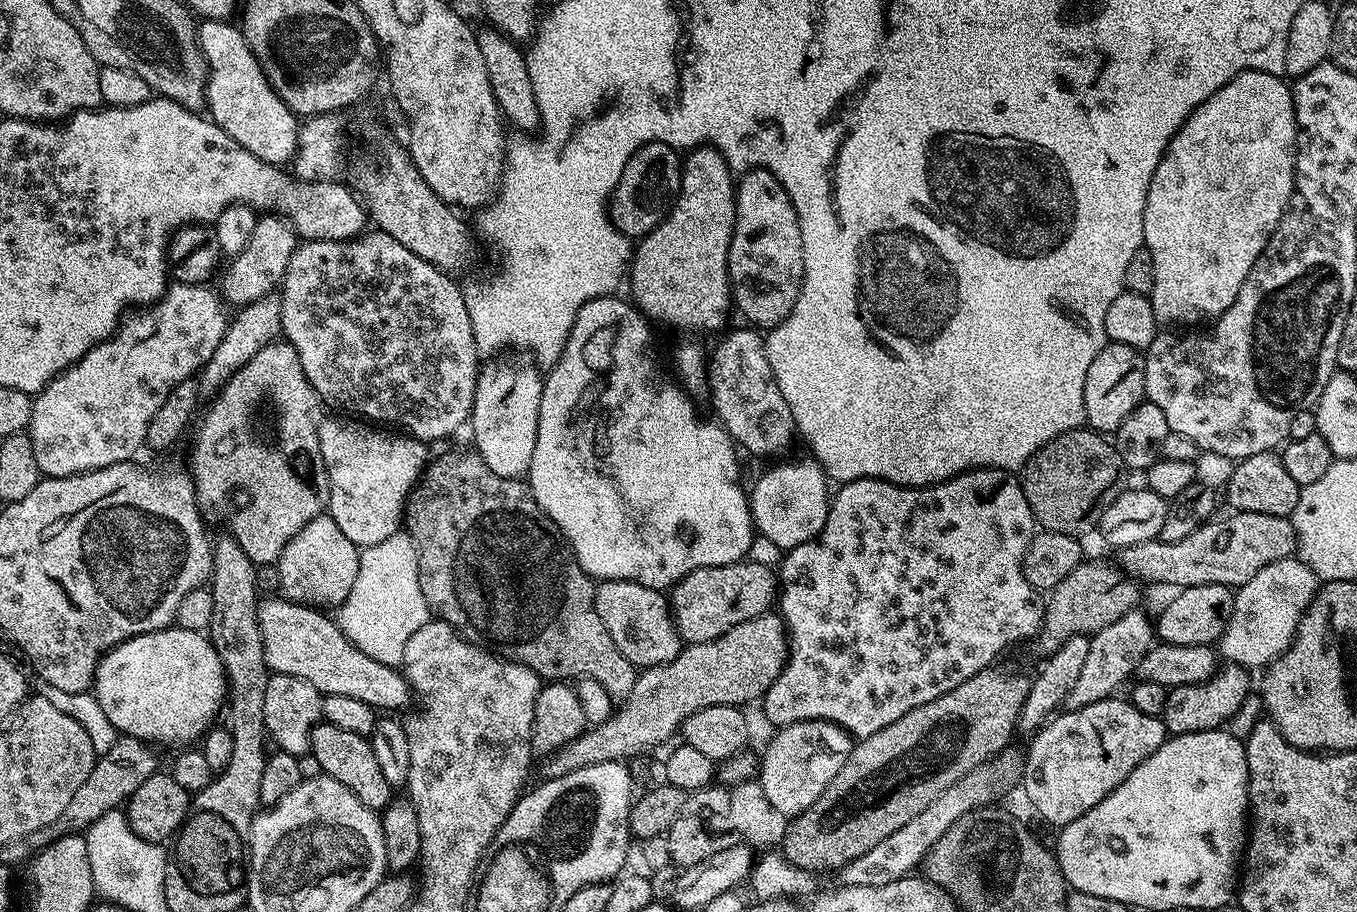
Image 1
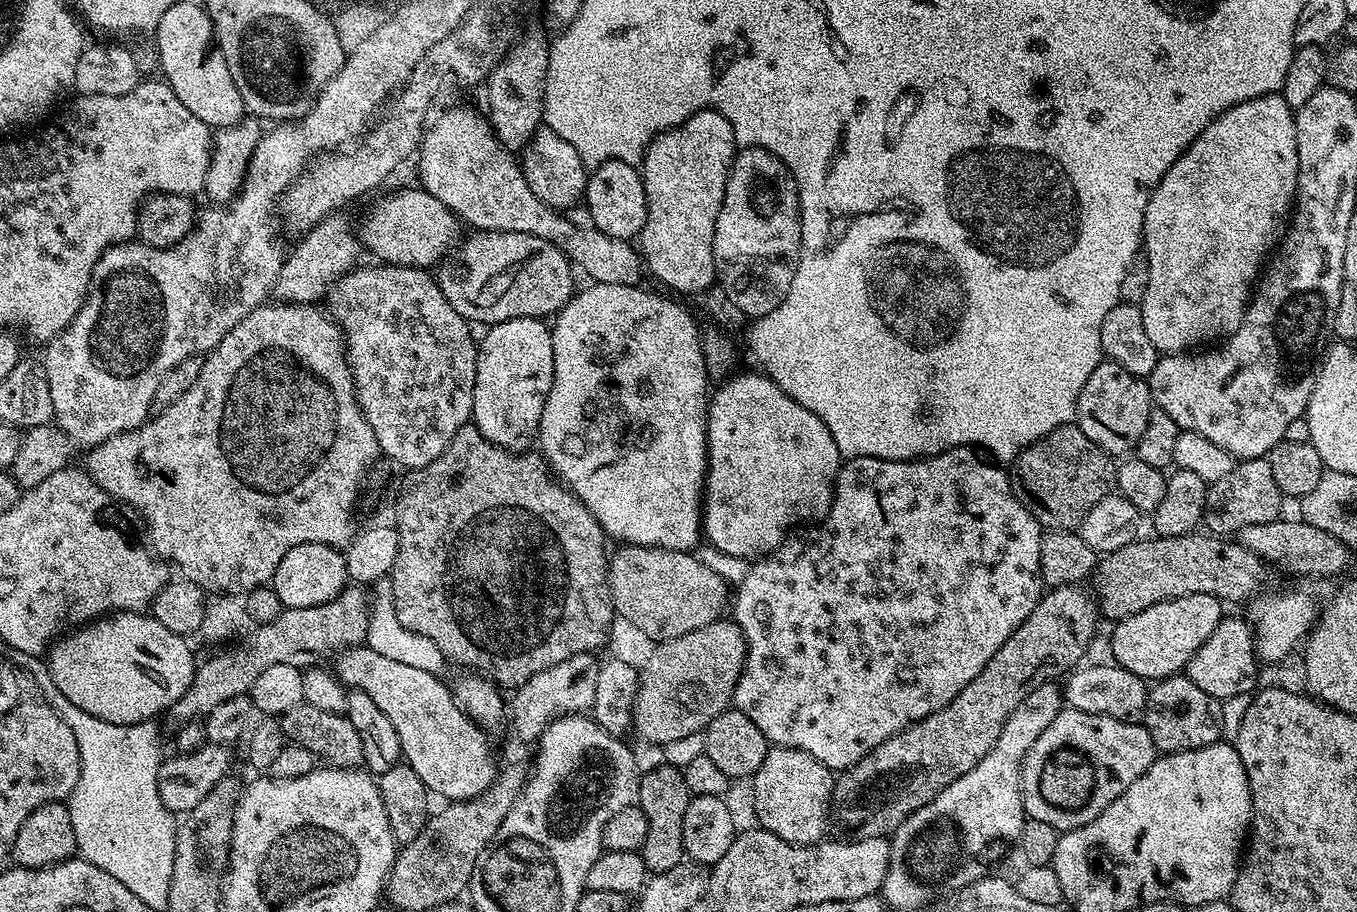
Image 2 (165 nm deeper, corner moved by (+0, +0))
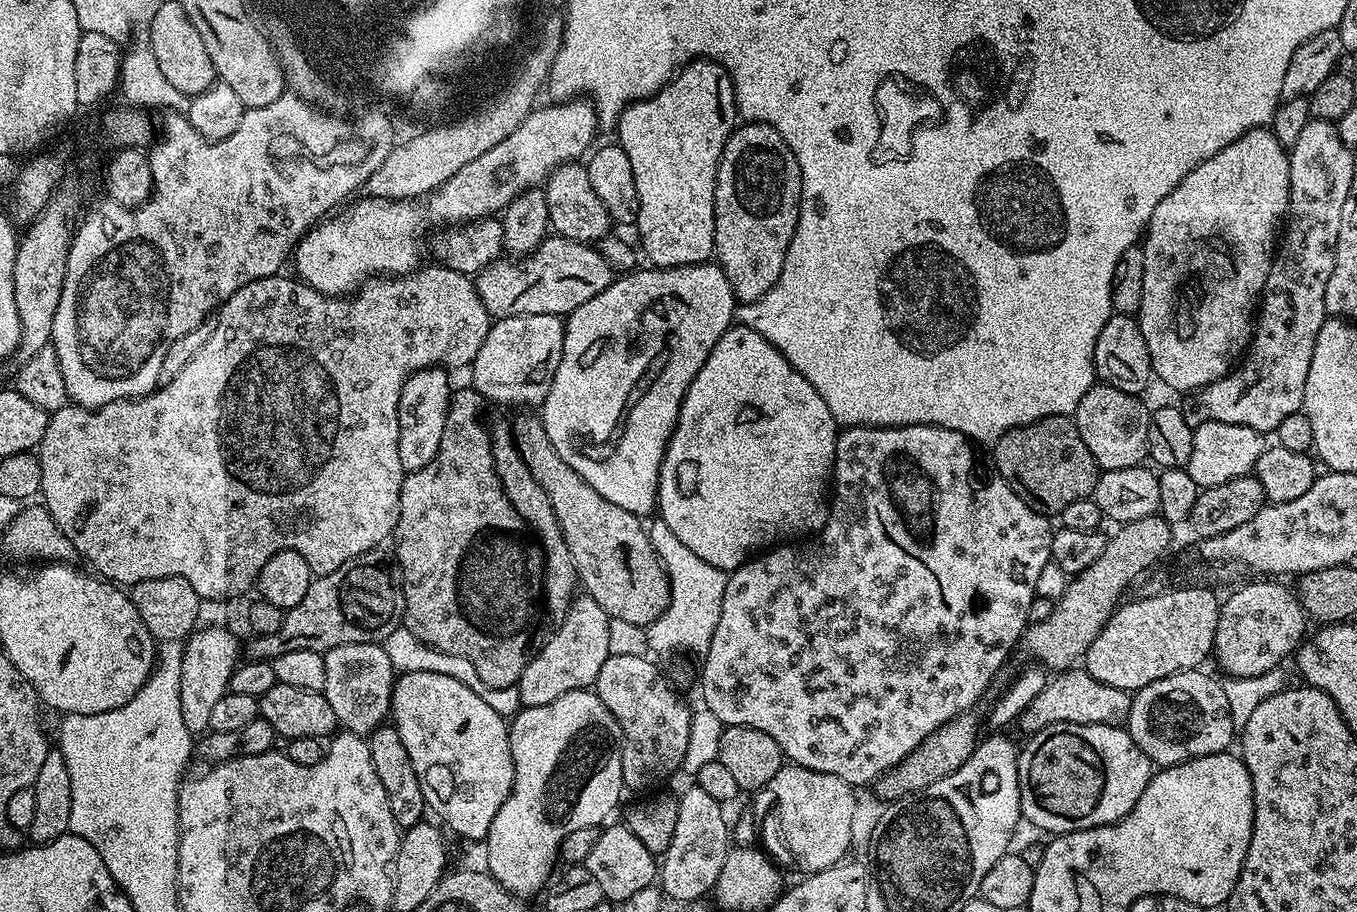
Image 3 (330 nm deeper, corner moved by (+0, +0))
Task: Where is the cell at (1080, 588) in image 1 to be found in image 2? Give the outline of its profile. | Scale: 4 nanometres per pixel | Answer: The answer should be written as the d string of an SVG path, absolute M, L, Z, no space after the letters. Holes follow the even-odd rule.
M1193 534L1190 536L1158 536L1152 540L1137 538L1126 546L1107 553L1097 563L1094 573L1096 588L1094 595L1098 601L1099 611L1111 622L1119 622L1134 614L1142 614L1146 606L1158 606L1158 602L1166 602L1174 598L1182 598L1186 594L1210 594L1222 602L1228 600L1251 601L1263 589L1268 580L1269 565L1265 564L1258 554L1246 550L1235 539L1221 538L1211 534Z

